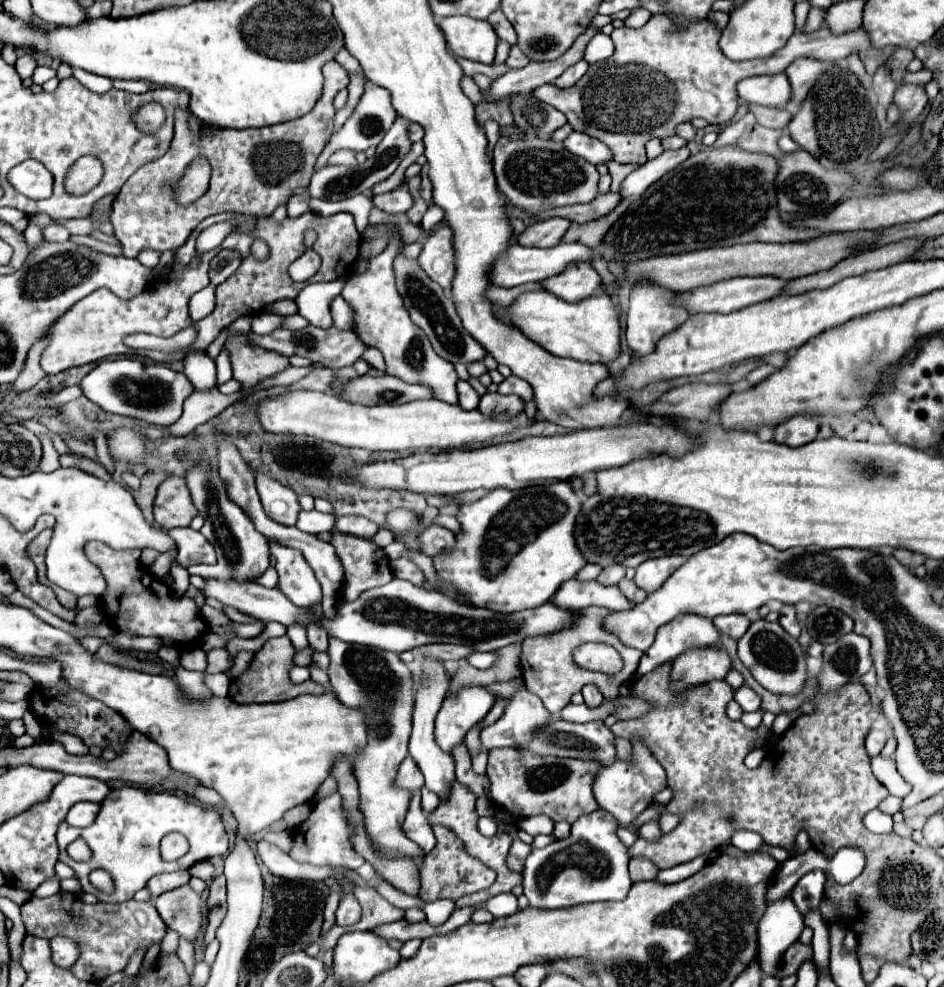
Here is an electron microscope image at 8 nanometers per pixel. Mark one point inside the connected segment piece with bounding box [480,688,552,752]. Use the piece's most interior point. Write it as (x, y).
(524, 714)

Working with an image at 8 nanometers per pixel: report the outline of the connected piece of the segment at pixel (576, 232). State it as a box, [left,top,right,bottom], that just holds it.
[566,200,630,248]

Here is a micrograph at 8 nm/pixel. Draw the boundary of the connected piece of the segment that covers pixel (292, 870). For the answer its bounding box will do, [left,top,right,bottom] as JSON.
[256,840,336,880]

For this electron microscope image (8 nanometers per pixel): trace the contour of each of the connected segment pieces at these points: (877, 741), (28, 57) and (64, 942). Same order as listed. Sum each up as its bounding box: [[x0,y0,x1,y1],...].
[[866,730,886,756],[16,52,38,78],[50,936,78,968]]

